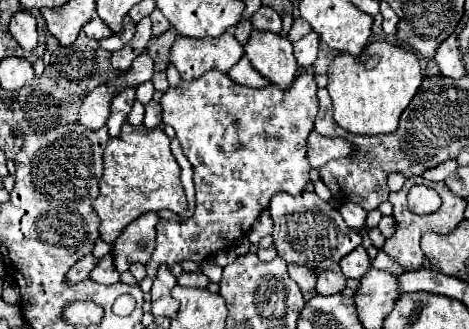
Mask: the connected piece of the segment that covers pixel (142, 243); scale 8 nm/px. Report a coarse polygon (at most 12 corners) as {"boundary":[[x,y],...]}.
{"boundary":[[142,215],[112,245],[118,273],[148,263],[158,215]]}

